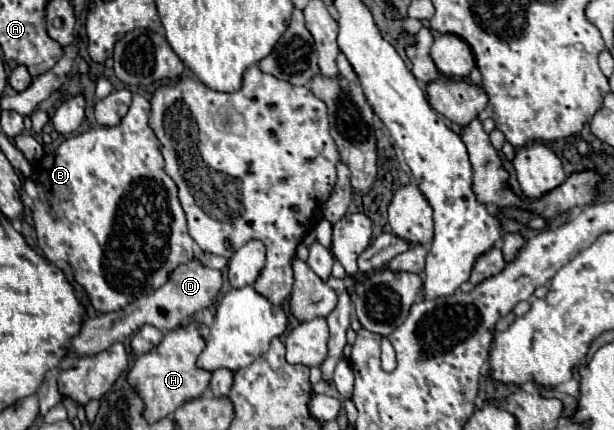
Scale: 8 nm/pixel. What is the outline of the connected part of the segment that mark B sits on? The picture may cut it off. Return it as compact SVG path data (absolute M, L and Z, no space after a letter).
M134 93L128 113L122 117L122 121L116 127L88 129L80 135L64 139L42 161L34 163L34 171L36 171L34 177L24 177L24 191L32 199L32 217L34 217L34 225L38 225L38 241L40 241L40 247L42 247L42 254L47 260L48 253L66 253L66 261L72 265L72 269L76 273L76 281L88 291L90 301L92 301L96 311L118 311L118 309L126 307L134 299L134 289L138 289L138 295L148 293L150 291L150 279L164 279L164 283L166 283L170 271L174 271L178 265L194 259L194 239L190 237L190 233L186 229L186 217L184 217L184 211L182 211L178 195L176 195L178 189L174 187L174 181L162 171L160 145L158 145L156 135L148 127L148 111L150 111L148 99Z

